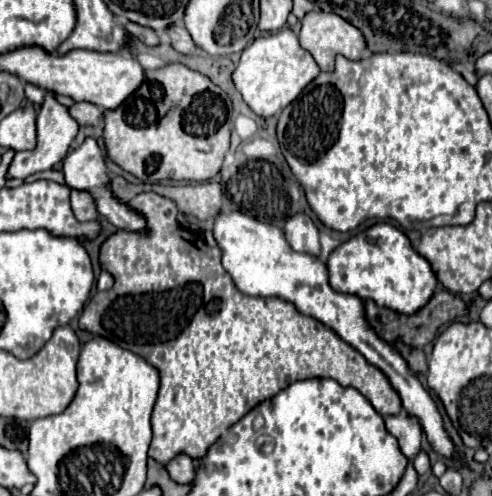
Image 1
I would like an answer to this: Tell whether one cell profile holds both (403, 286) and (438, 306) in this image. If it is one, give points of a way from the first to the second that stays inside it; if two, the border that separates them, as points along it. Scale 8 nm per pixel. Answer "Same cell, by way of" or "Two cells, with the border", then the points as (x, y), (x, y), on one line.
Two cells, with the border (364, 301), (373, 300), (381, 307), (389, 308), (400, 314), (412, 315), (428, 304), (436, 293), (437, 287), (440, 286)

